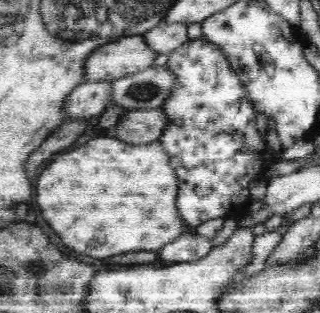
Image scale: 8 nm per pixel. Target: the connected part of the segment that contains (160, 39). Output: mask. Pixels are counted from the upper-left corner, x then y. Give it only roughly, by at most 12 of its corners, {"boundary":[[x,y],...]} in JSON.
{"boundary":[[163,21],[143,34],[157,54],[169,54],[190,40],[187,23]]}

